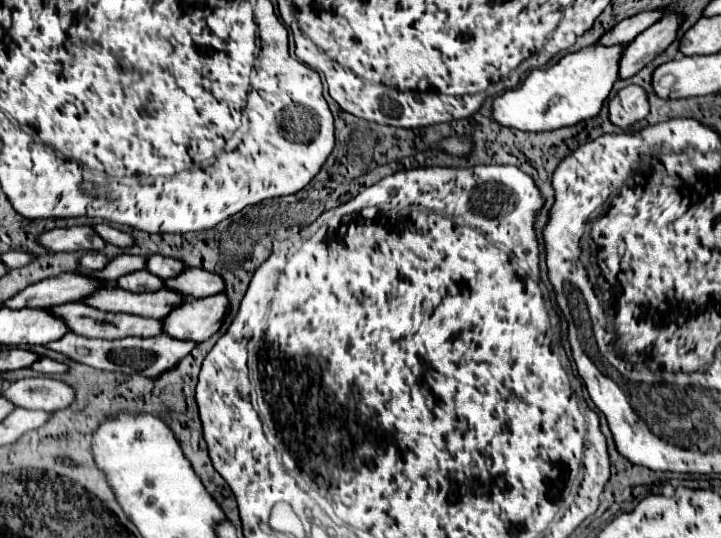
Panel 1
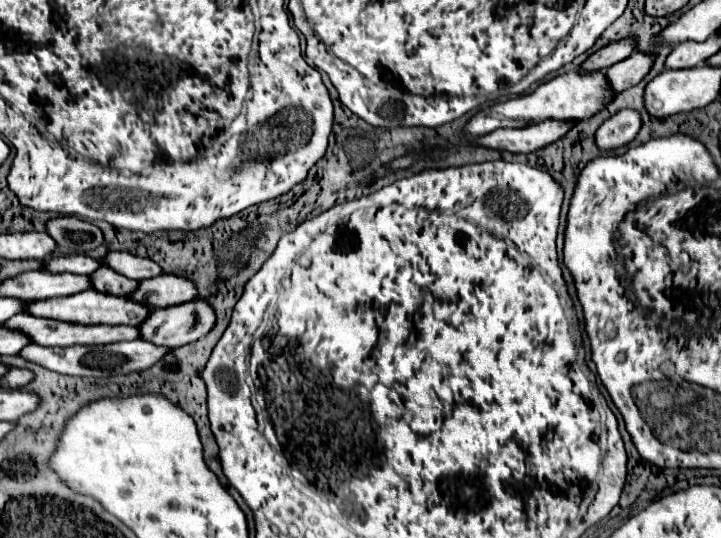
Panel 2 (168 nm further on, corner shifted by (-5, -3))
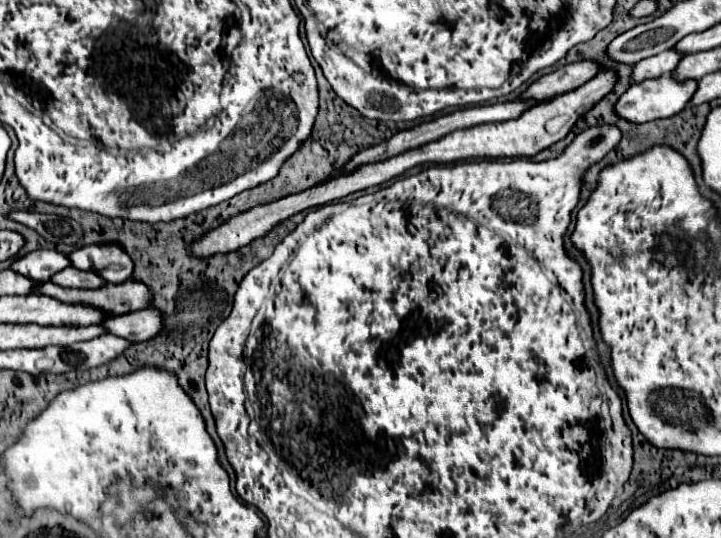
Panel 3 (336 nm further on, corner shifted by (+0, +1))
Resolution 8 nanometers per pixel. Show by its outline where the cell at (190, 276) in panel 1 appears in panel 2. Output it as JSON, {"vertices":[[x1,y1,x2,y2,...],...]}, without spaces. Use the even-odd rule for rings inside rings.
{"vertices":[[157,276,149,280,141,280,129,298,139,304,147,304,149,308,167,308,175,304,189,302,197,296,197,288,191,280,179,276]]}

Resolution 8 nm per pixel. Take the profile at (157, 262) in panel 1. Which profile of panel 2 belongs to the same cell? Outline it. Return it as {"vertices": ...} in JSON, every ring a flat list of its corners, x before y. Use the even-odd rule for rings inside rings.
{"vertices":[[107,252,105,258,99,260,101,264,107,264,111,270,131,278,131,280,145,280,145,278,155,278,161,272,161,268,149,260,149,258,139,258,129,252]]}

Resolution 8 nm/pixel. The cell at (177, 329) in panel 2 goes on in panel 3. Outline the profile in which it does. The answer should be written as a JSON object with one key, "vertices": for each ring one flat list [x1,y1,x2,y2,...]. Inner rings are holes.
{"vertices":[[144,308,134,310,120,316,110,316,108,322,104,322,110,334,122,336,130,342,146,342,156,338,164,328,164,318,158,308]]}

